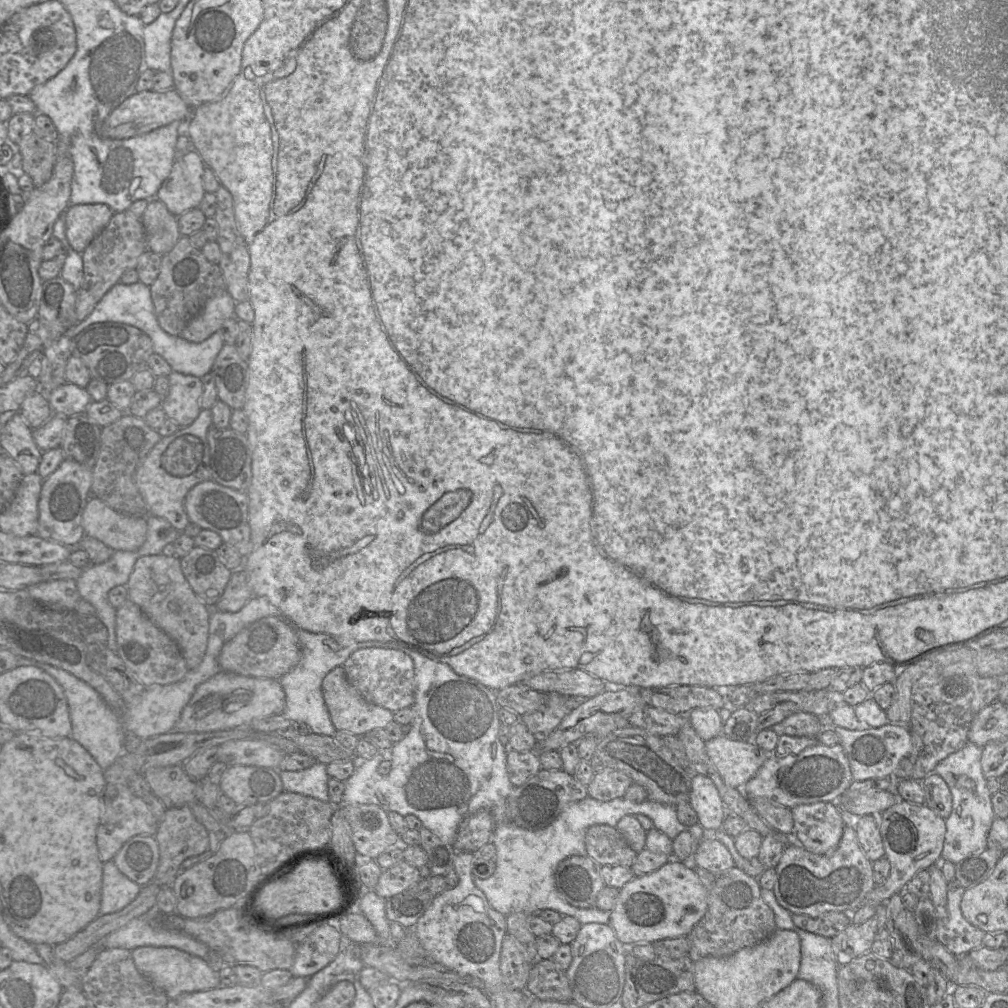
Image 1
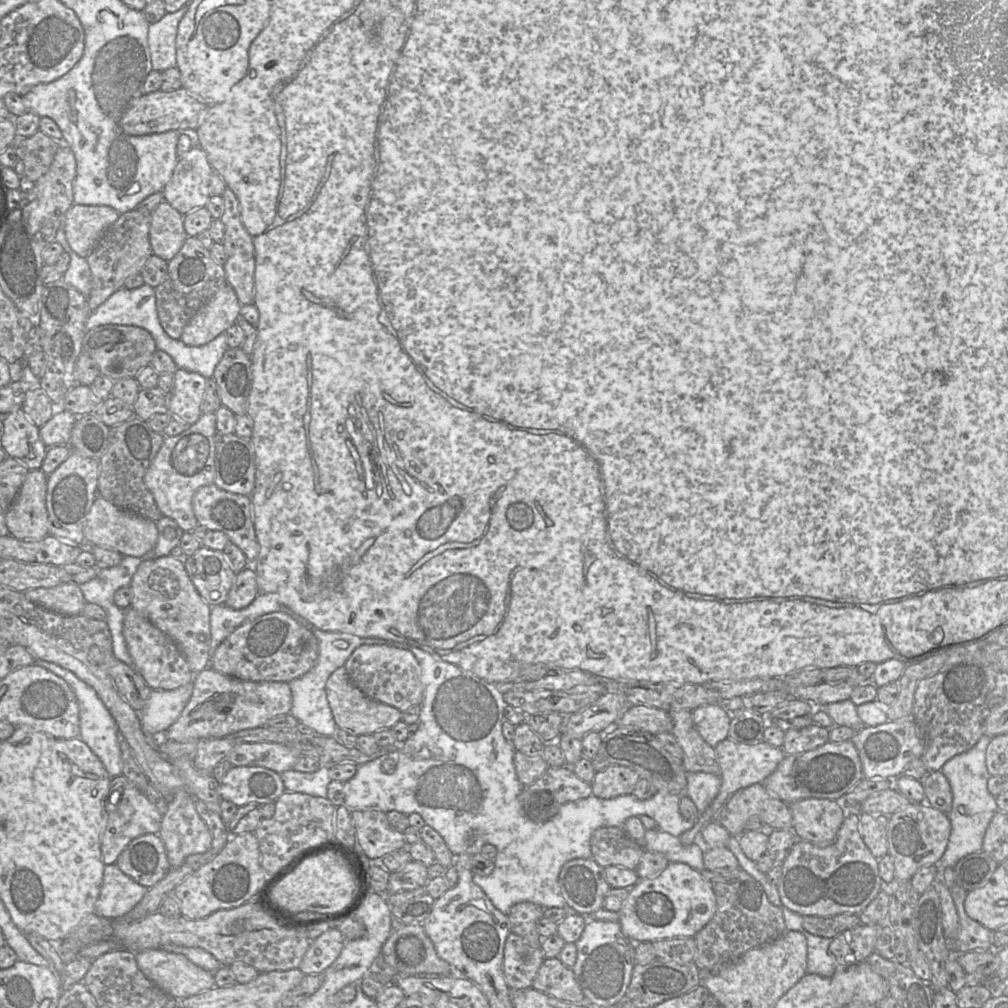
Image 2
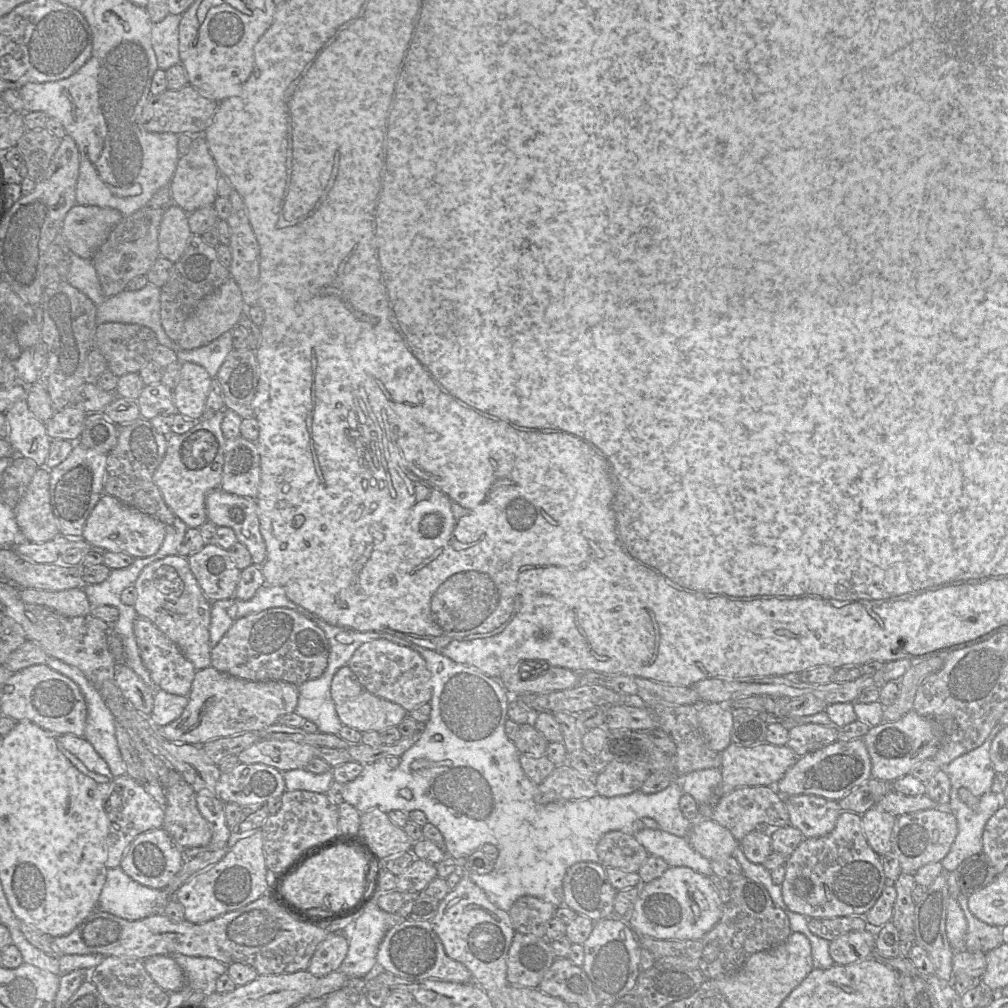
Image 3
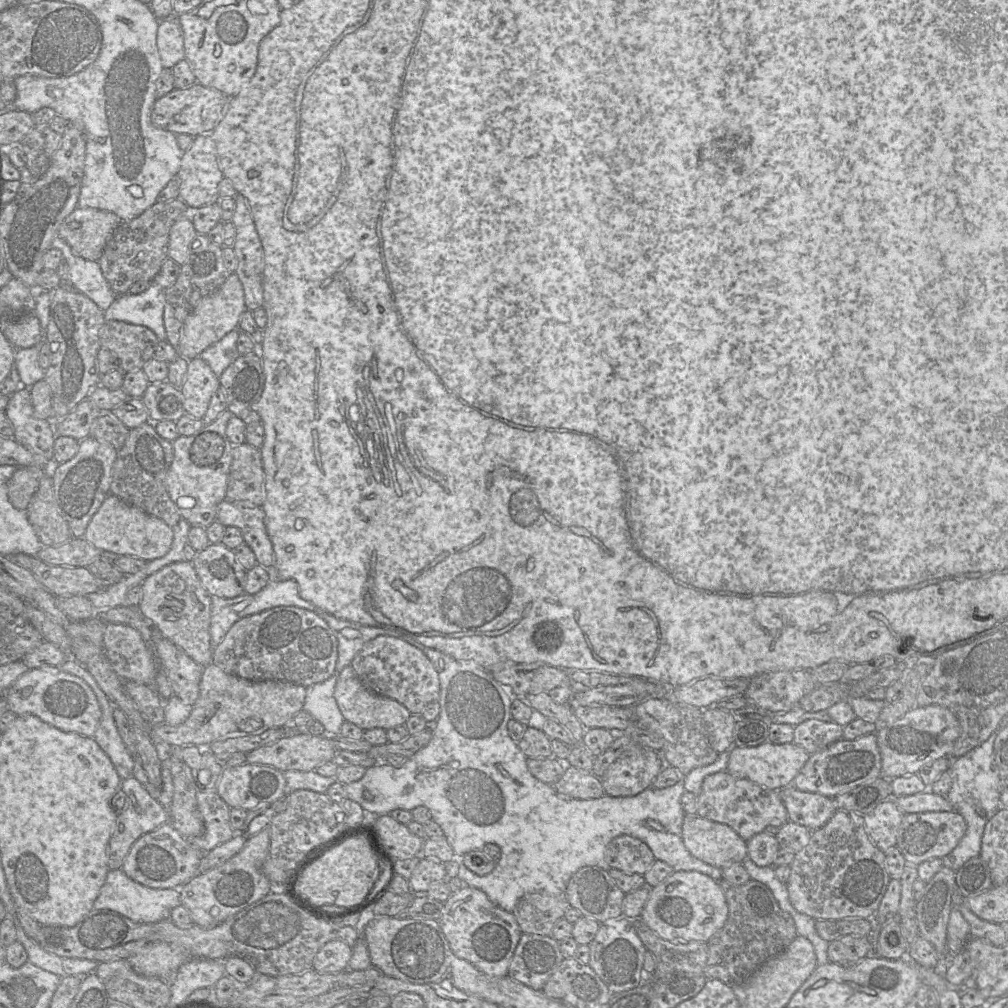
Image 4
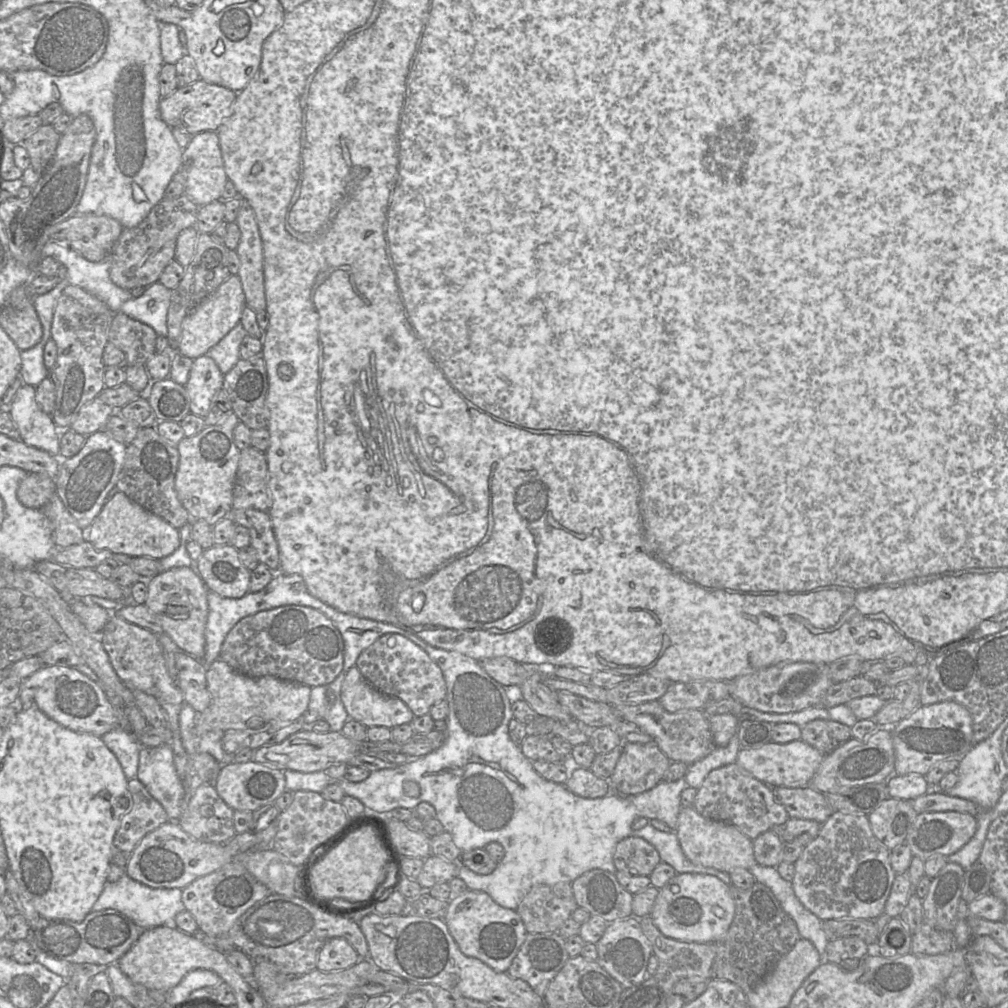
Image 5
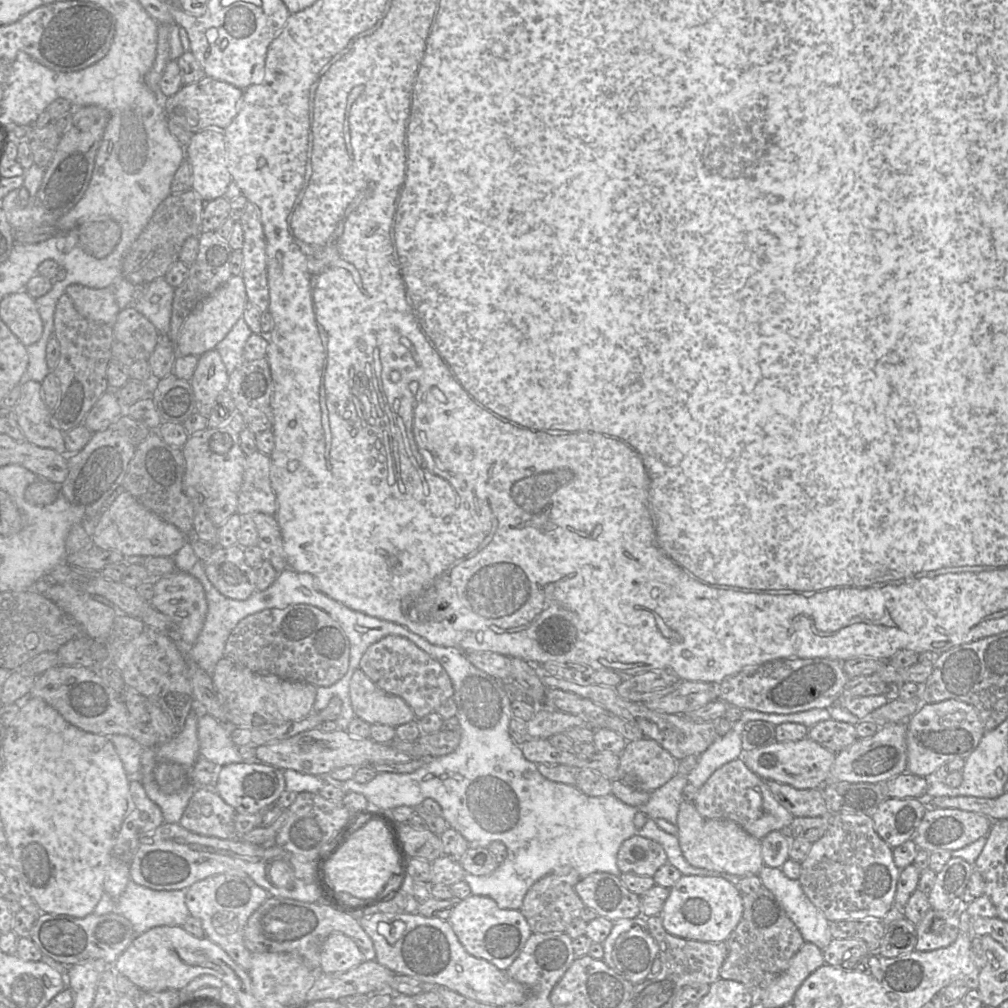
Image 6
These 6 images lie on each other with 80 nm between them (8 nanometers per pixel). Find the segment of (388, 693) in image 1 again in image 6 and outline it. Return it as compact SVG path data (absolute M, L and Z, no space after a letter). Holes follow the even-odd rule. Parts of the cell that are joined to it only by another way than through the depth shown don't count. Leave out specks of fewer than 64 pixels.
M388 635L372 644L360 660L360 669L383 691L401 697L412 708L415 719L437 712L454 695L452 681L441 664L402 636Z

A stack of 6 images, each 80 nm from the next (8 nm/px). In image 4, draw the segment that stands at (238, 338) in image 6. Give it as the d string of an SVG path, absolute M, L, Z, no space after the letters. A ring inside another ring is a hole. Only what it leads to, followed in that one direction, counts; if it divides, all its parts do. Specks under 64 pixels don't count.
M238 328L228 332L222 339L206 348L199 355L208 363L217 377L240 356L236 346L239 333Z

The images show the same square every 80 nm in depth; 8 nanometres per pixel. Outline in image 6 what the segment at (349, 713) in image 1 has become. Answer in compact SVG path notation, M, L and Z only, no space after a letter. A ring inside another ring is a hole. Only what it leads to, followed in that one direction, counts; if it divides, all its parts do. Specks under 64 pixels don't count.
M360 668L351 678L350 698L356 717L370 725L384 724L396 728L415 719L412 708L401 697L383 691Z

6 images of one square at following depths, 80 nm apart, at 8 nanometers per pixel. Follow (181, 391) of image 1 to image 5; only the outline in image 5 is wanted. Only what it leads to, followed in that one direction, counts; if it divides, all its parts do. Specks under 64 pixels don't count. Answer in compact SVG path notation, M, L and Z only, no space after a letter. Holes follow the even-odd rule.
M208 355L193 360L189 379L185 384L190 398L190 412L205 418L216 392L223 388L224 374Z

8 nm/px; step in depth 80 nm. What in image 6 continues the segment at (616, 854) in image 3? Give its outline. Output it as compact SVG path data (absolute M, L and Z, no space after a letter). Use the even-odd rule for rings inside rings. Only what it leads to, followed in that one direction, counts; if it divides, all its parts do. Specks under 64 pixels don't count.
M642 836L625 840L617 854L617 866L625 874L653 877L666 863L668 858L662 845Z

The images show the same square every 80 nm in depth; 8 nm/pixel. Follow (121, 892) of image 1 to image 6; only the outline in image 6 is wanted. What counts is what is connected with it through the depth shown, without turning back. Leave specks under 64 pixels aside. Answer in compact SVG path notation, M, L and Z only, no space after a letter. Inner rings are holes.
M130 879L118 899L113 899L104 892L93 913L96 915L108 913L121 915L131 922L136 936L139 936L153 927L182 926L190 916L185 903L185 893L185 889L153 890L141 886Z

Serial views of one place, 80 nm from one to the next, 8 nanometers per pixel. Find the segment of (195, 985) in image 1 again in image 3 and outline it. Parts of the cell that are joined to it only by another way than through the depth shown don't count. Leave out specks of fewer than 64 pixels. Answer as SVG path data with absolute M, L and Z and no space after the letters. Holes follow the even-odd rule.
M154 955L142 961L147 973L166 992L176 992L185 986L183 970L171 955Z

